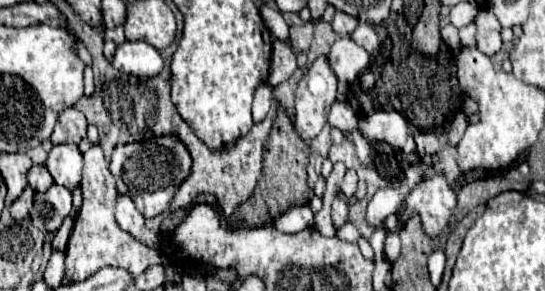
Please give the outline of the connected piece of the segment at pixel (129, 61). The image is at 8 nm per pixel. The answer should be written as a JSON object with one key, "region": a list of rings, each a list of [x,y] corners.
{"region":[[[138,40],[138,42],[120,44],[112,64],[120,72],[126,72],[138,78],[154,78],[162,72],[164,58],[152,44]]]}

